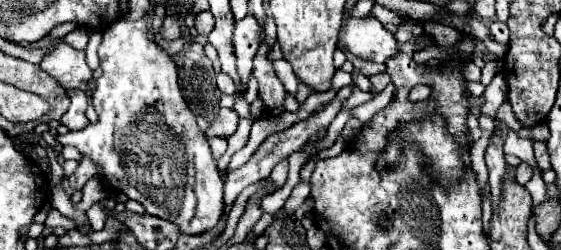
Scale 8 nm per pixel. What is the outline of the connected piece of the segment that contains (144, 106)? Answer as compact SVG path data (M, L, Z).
M142 16L138 22L120 18L108 30L104 30L102 44L98 48L102 76L96 80L96 88L92 92L92 106L98 112L98 122L88 124L84 130L58 136L58 142L62 146L78 148L82 156L96 164L100 178L104 178L110 188L124 192L130 200L140 202L146 214L174 222L184 234L200 234L214 228L224 212L224 182L216 168L216 160L212 158L206 132L198 126L196 114L192 114L182 98L178 66L166 50L150 40L148 22L150 16Z

